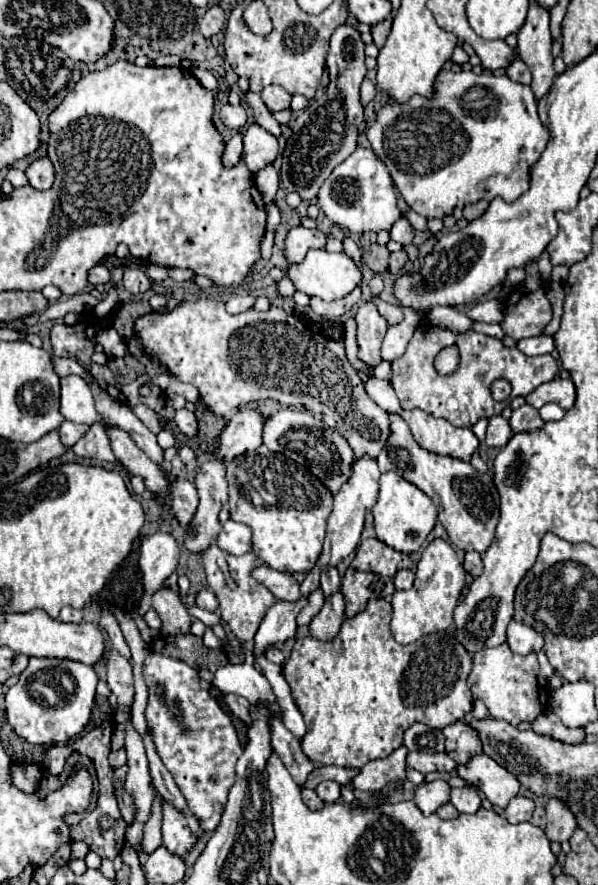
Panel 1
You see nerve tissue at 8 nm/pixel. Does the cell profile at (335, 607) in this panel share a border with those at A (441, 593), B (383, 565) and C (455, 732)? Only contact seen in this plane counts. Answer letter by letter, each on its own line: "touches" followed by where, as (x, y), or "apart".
A: apart
B: apart
C: apart

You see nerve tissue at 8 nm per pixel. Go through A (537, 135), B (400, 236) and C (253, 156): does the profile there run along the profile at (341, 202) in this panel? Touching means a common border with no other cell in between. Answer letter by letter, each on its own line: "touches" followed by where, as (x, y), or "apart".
A: touches (384, 166)
B: touches (394, 223)
C: apart

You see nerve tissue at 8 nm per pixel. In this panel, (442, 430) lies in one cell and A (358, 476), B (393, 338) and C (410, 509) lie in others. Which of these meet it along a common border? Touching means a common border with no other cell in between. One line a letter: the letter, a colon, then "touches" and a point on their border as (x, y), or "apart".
A: apart
B: apart
C: apart

